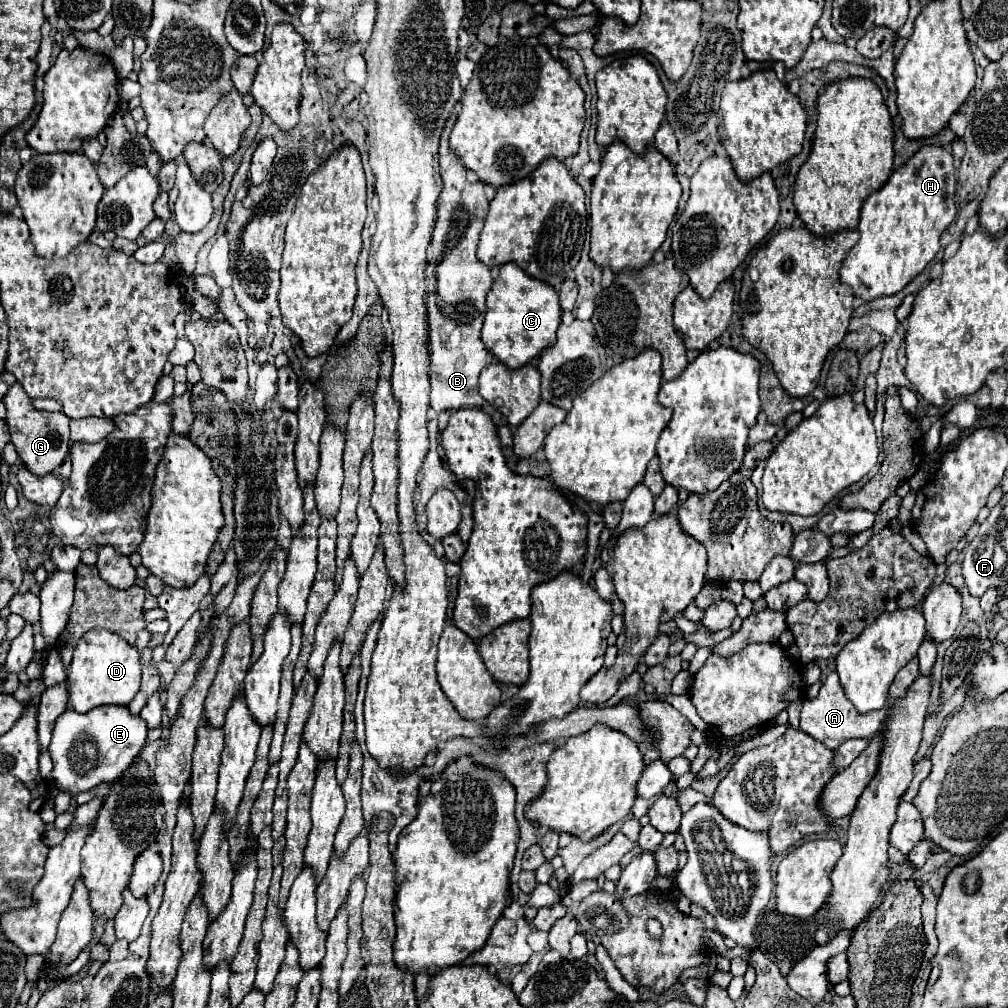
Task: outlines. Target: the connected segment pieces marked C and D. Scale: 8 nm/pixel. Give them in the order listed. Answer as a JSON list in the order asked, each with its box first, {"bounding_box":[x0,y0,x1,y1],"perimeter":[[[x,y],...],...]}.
[{"bounding_box":[480,262,562,368],"perimeter":[[[508,262],[500,268],[500,276],[488,292],[486,306],[488,310],[480,338],[484,346],[508,368],[528,364],[542,350],[552,346],[552,342],[556,342],[556,330],[562,316],[556,290],[540,280],[528,278],[528,274],[524,274],[524,270],[520,270],[516,264]]]},{"bounding_box":[68,630,142,712],"perimeter":[[[90,630],[84,634],[74,650],[72,664],[68,666],[68,700],[76,712],[88,712],[102,704],[128,706],[140,690],[142,662],[134,646],[110,630]]]}]

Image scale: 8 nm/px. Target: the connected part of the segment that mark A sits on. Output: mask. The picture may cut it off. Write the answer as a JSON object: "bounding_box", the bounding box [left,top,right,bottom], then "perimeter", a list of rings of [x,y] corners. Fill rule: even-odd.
{"bounding_box":[800,672,886,750],"perimeter":[[[830,672],[826,682],[820,688],[820,694],[816,698],[804,702],[804,706],[800,710],[800,730],[810,734],[812,738],[820,740],[828,748],[836,750],[842,742],[846,742],[850,738],[872,738],[872,734],[878,730],[878,726],[882,724],[884,718],[886,718],[886,708],[872,710],[872,712],[866,712],[866,714],[858,712],[852,706],[852,702],[848,702],[838,674]]]}

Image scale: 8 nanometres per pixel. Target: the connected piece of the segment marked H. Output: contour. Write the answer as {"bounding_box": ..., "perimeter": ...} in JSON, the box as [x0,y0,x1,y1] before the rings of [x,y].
{"bounding_box":[840,146,956,302],"perimeter":[[[922,146],[864,202],[858,224],[860,240],[842,262],[840,282],[850,286],[852,294],[864,302],[898,294],[940,250],[938,238],[956,216],[954,190],[952,154],[942,146]]]}

